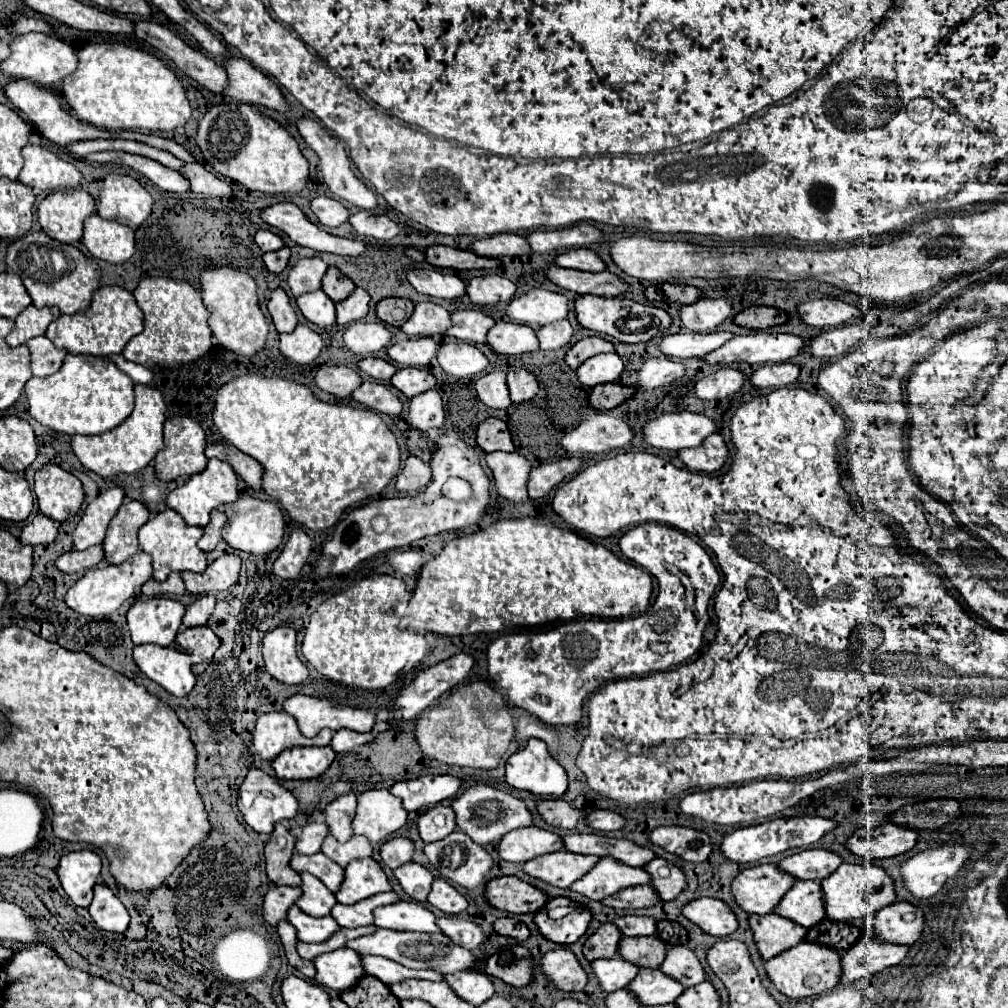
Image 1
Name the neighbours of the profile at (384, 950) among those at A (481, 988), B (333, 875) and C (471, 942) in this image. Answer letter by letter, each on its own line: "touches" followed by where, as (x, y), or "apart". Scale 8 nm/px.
A: touches (459, 970)
B: apart
C: touches (453, 942)

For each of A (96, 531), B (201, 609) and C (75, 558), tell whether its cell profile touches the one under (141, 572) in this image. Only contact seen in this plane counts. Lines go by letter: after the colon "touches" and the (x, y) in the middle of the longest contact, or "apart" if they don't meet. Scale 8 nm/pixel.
A: apart
B: apart
C: touches (88, 569)

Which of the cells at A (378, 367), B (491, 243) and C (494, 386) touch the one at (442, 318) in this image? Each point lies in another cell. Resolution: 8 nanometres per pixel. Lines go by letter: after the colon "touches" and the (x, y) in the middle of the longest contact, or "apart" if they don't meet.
A: apart
B: apart
C: apart

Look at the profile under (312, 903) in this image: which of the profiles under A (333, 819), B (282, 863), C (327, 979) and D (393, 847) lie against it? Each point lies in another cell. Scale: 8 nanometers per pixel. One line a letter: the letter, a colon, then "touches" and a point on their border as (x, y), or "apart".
A: apart
B: touches (300, 879)
C: apart
D: apart

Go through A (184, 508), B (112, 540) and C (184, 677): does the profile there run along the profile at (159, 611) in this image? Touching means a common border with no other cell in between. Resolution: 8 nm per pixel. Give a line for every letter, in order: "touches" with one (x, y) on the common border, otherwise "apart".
A: apart
B: apart
C: touches (155, 644)

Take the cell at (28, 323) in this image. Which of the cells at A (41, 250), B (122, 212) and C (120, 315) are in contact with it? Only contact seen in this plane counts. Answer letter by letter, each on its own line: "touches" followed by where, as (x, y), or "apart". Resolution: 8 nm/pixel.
A: touches (39, 307)
B: apart
C: touches (47, 326)

